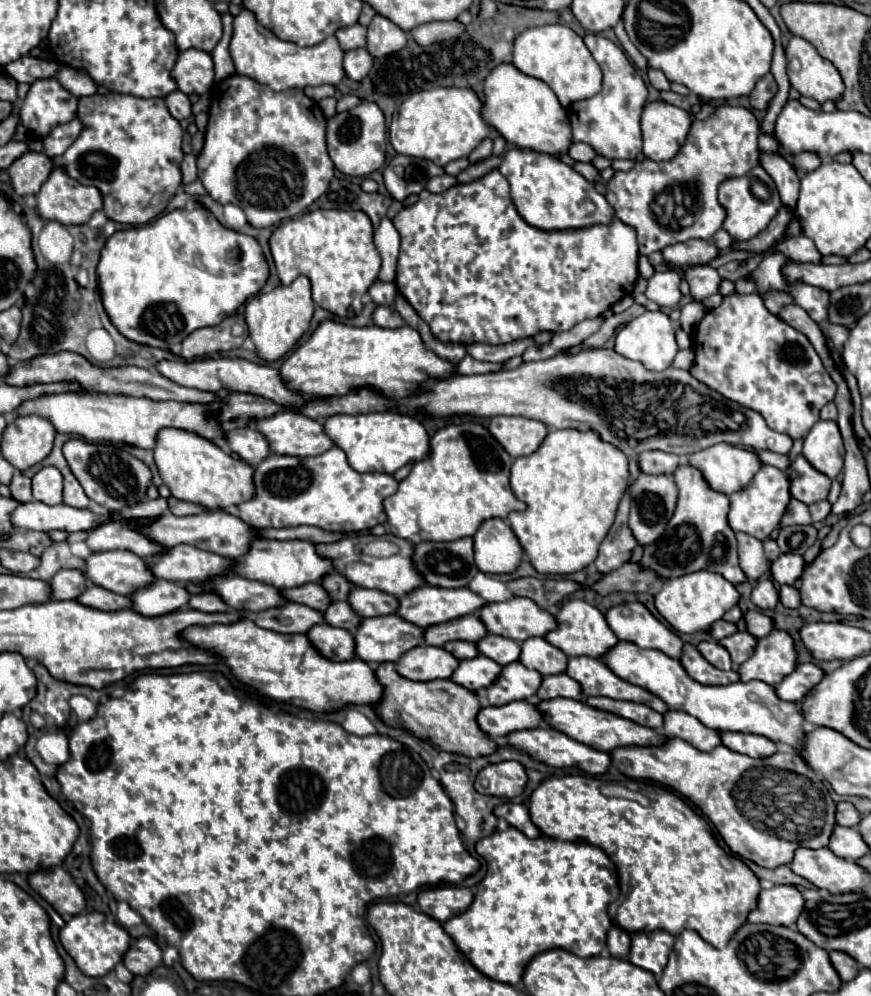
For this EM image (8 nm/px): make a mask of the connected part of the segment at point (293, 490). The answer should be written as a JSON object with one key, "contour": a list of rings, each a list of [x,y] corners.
{"contour":[[[338,446],[312,458],[270,454],[256,466],[254,484],[256,496],[236,506],[238,516],[248,524],[256,528],[310,524],[328,532],[360,532],[384,524],[384,500],[398,488],[398,482],[390,474],[356,472]]]}

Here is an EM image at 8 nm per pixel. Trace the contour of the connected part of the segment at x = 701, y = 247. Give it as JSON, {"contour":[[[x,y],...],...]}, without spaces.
{"contour":[[[688,240],[662,250],[666,262],[676,266],[704,266],[720,256],[720,248],[712,240]]]}

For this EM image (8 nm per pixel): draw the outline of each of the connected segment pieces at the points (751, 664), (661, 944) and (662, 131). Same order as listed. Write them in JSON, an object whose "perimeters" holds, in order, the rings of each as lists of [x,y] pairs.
{"perimeters":[[[[774,628],[768,636],[758,640],[756,652],[738,666],[742,682],[762,680],[778,686],[788,674],[796,670],[796,644],[786,630]]],[[[664,930],[636,932],[632,934],[630,962],[638,968],[652,972],[654,976],[660,976],[666,966],[666,958],[672,944],[674,944],[674,936]]],[[[650,102],[642,112],[644,156],[656,162],[672,160],[690,132],[692,118],[686,110],[670,106],[668,102]]]]}

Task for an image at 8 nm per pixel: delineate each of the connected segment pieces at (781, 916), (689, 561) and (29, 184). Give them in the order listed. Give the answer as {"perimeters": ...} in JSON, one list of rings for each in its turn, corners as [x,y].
{"perimeters":[[[[774,886],[770,890],[760,890],[758,904],[748,914],[748,920],[792,928],[802,906],[804,898],[796,886]]],[[[690,464],[676,468],[674,482],[678,486],[676,512],[670,518],[662,538],[658,542],[644,546],[644,556],[640,564],[652,570],[658,570],[662,578],[676,578],[676,576],[698,572],[698,570],[708,570],[708,572],[722,574],[732,584],[748,582],[736,558],[734,532],[726,520],[730,510],[728,496],[712,490],[704,474]]],[[[42,152],[22,154],[22,158],[14,160],[12,166],[8,168],[16,194],[20,196],[38,194],[40,186],[48,180],[52,168],[54,168],[52,160]]]]}

